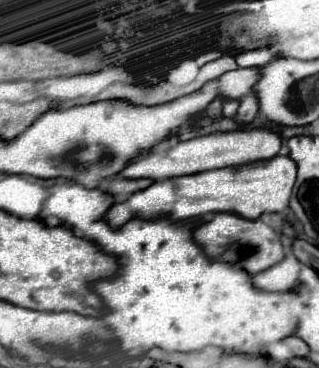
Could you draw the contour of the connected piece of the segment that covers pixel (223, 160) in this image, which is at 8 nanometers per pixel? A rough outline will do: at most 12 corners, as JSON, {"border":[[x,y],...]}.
{"border":[[238,129],[136,157],[128,179],[168,179],[272,159],[282,137]]}

